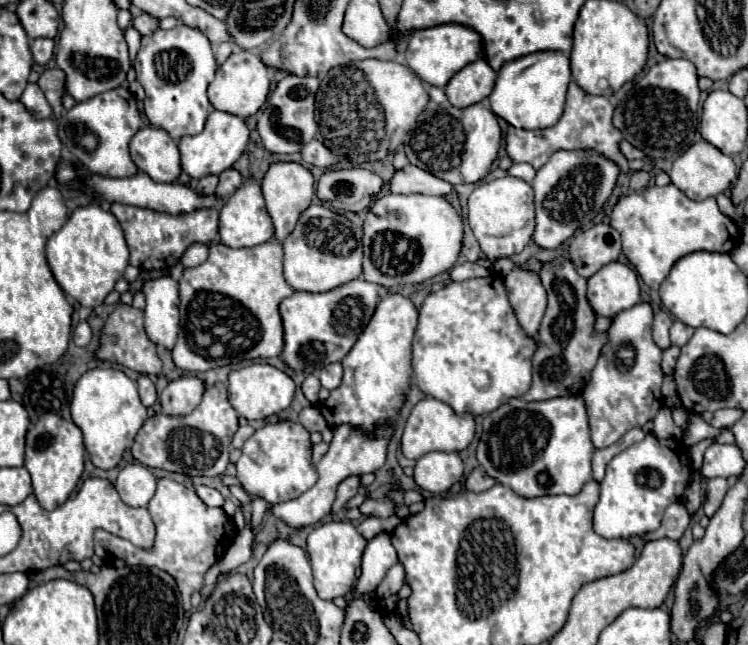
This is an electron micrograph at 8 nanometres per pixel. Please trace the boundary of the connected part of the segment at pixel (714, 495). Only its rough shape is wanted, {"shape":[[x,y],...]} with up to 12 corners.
{"shape":[[725,478],[707,482],[703,510],[711,518],[719,510],[729,484]]}

